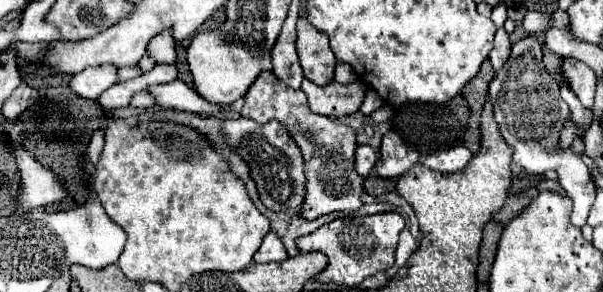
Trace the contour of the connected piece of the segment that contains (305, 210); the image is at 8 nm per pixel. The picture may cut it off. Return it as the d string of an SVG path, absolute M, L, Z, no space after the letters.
M262 71L256 77L256 81L246 91L244 101L246 103L240 111L242 117L254 119L258 123L268 123L270 119L278 119L282 125L286 125L290 135L294 135L294 141L298 141L306 157L308 189L300 215L304 215L306 219L316 219L332 211L356 211L362 205L360 195L364 191L362 187L364 179L354 169L356 131L352 127L346 127L324 115L312 113L308 107L306 93L302 89L296 91L292 87L280 85L280 81L274 77L272 71Z

